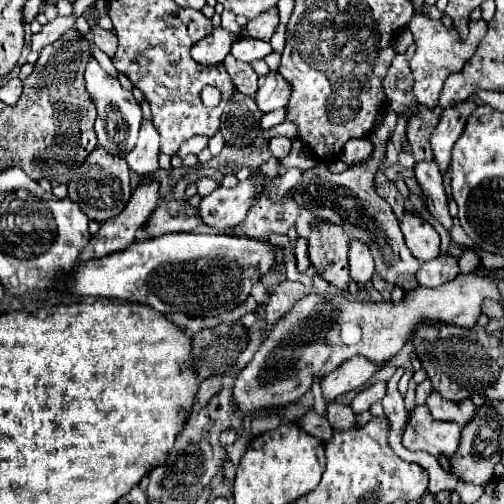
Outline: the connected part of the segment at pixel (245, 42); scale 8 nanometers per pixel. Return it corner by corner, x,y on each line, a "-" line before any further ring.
242,38
240,42
232,44
232,56
242,60
242,62
252,62
252,60
260,60
264,58
268,52
272,50
272,46
264,40
256,40
256,38

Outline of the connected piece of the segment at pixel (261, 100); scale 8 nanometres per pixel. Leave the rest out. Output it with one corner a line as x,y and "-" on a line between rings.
270,72
258,78
258,92
254,94
254,98
262,112
286,108
290,96
292,96
292,86
278,72

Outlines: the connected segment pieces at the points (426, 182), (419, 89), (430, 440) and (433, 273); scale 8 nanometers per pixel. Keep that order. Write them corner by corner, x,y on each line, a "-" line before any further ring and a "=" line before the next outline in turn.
434,160
426,162
418,162
414,166
414,176
426,196
426,204
430,214
444,226
450,230
452,226
452,218
448,214
448,198
444,194
444,186
442,186
442,174
438,170
438,166
434,164
=
414,14
412,20
408,22
408,28
410,32
414,34
414,42
416,42
416,52
410,60
410,68
412,68
412,74
414,74
414,96
418,100
418,104
426,106
426,108
436,108
438,106
438,98
440,98
440,92
442,92
442,86
444,86
444,80
454,74
454,72
460,72
462,66
470,60
470,56
476,52
478,48
478,42
480,38
484,36
484,30
486,26
484,24
478,24
478,40
474,38
468,38
468,40
460,40
456,28
446,28
440,20
430,20
422,14
=
416,406
410,414
402,442
412,452
422,450
434,458
450,458
458,450
460,430
462,428
456,422
438,422
426,406
=
440,254
436,260
430,260
420,266
416,272
418,286
440,286
452,280
458,274
458,260
450,254

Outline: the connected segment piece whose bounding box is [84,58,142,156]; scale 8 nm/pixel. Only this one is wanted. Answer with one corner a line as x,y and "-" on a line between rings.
96,58
88,60
84,78
86,78
88,94
92,96
92,100
96,100
94,104
98,110
98,118
96,118
94,130
98,134
98,144
116,156
124,156
124,152
134,148
136,138
138,138
138,128
142,122
142,110
140,110
136,98
132,96
132,92
124,90
114,76
104,72
102,66
96,62

